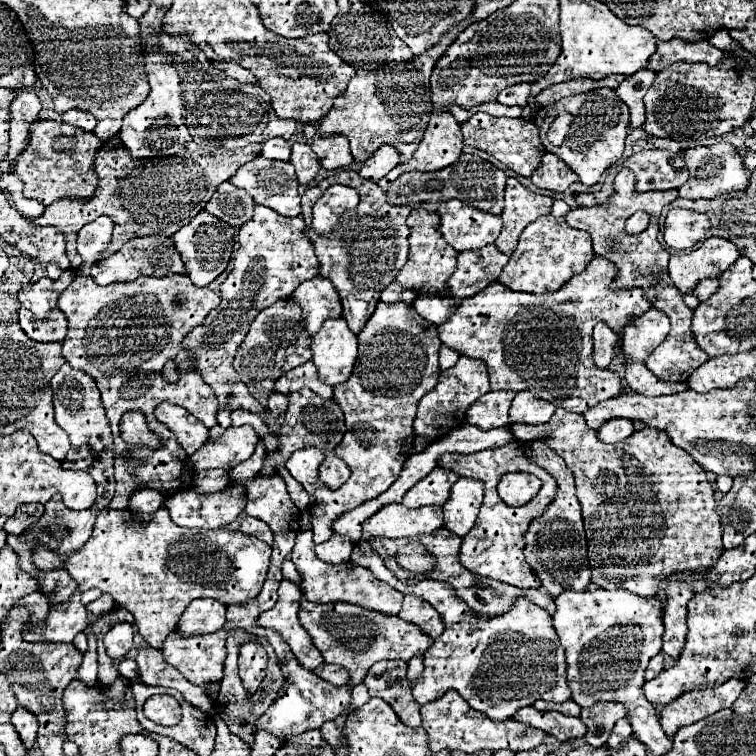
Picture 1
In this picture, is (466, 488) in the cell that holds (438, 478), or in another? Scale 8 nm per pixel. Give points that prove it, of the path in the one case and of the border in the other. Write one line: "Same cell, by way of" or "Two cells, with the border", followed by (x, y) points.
Two cells, with the border (442, 506), (447, 502), (447, 499), (449, 499), (451, 487), (455, 484), (455, 481), (459, 479), (459, 477)

